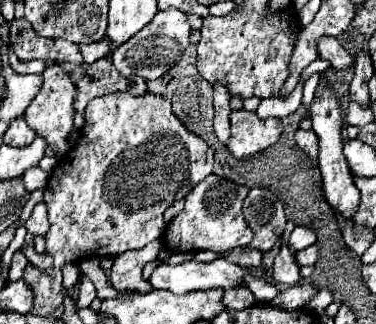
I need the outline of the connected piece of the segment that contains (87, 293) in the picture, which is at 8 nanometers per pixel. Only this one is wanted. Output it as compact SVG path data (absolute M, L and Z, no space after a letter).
M83 275L83 279L81 279L79 287L81 287L81 291L79 291L79 299L77 299L77 305L79 305L79 307L89 307L89 303L95 299L95 287L93 287L91 279Z

